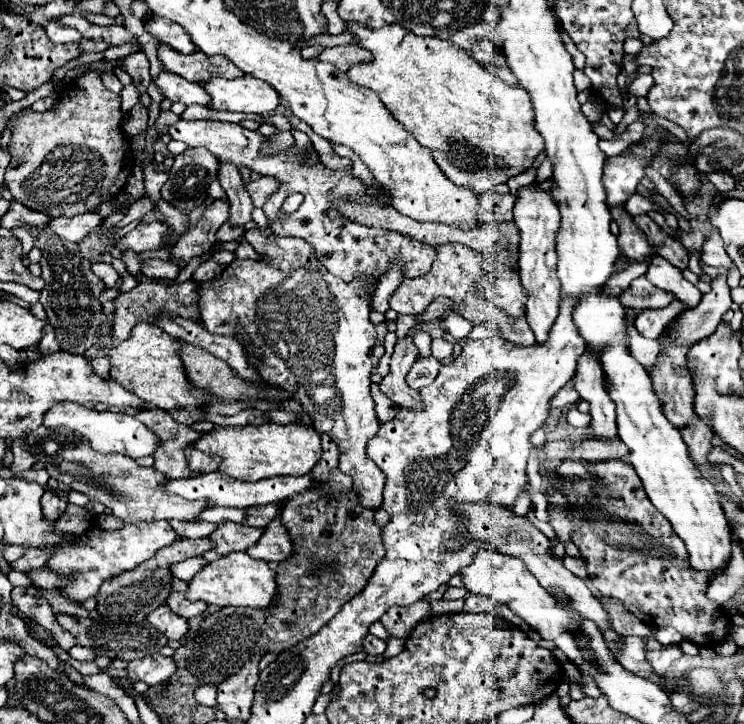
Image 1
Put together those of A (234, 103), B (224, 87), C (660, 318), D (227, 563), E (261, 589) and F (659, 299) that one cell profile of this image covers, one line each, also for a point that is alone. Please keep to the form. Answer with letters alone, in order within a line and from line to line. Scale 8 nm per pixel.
A B
C
D E
F

